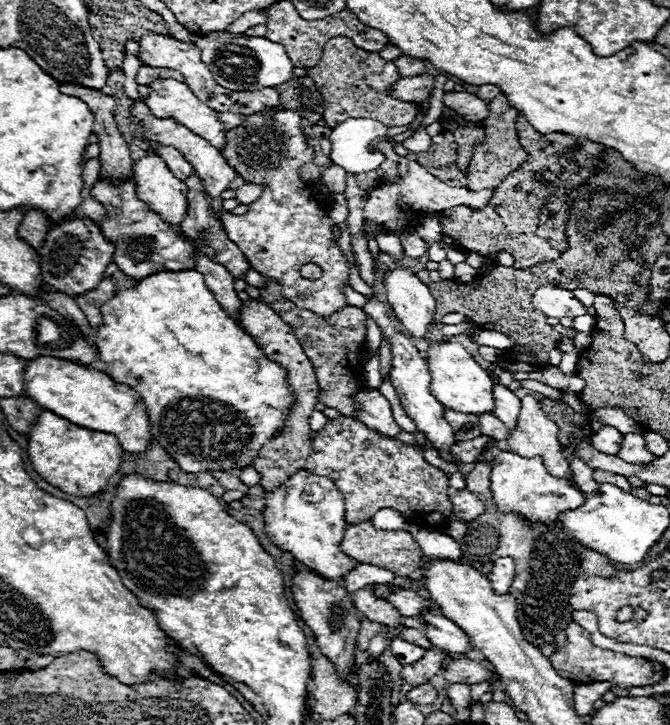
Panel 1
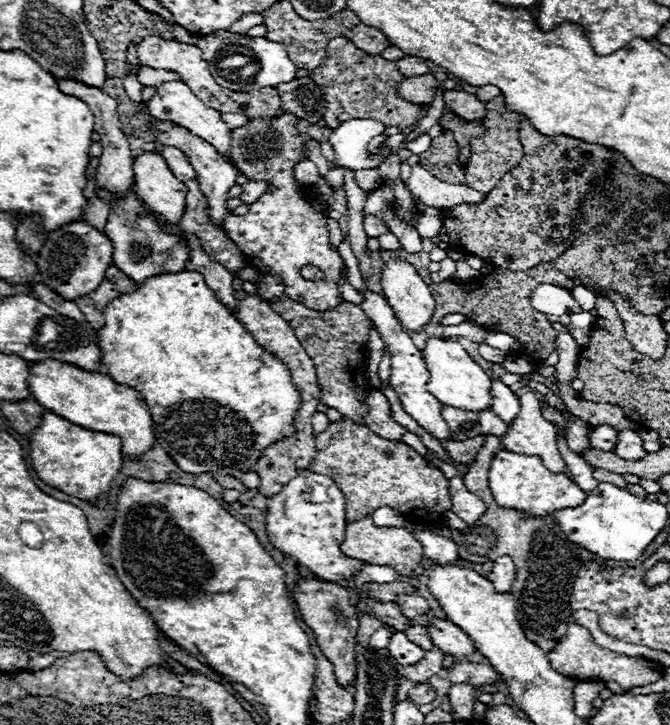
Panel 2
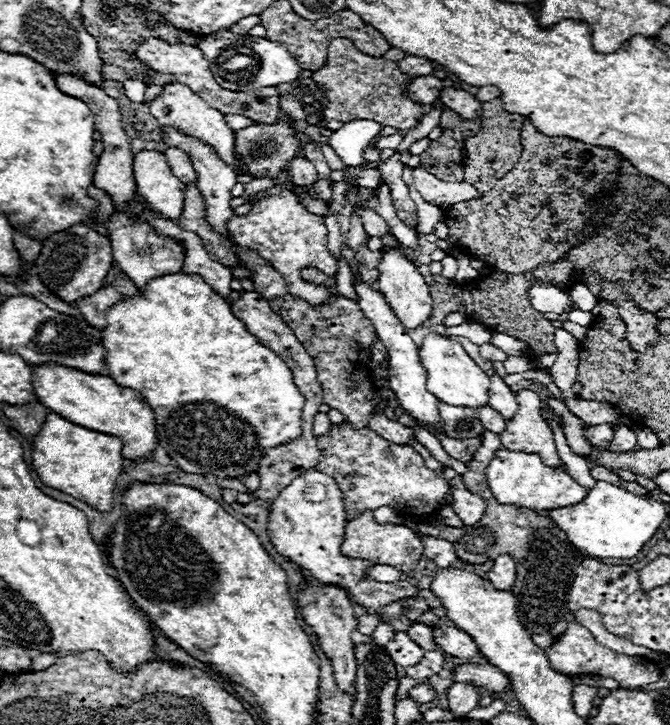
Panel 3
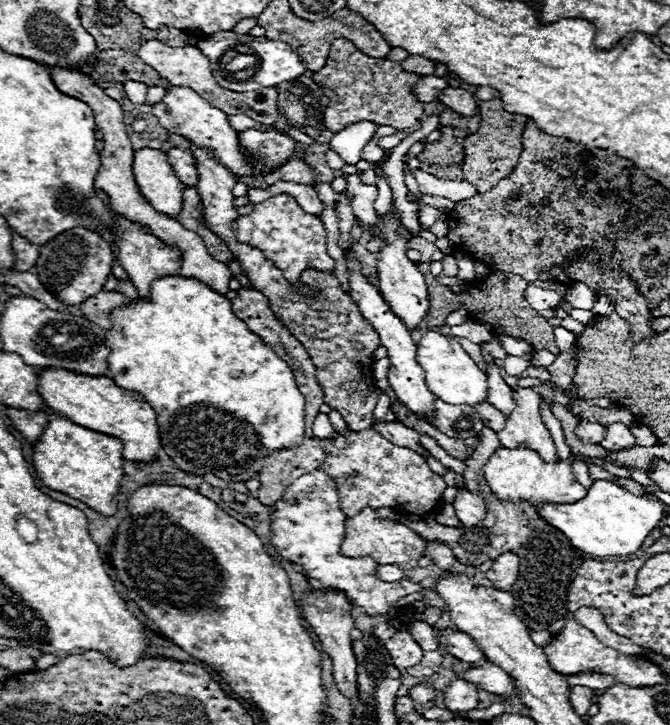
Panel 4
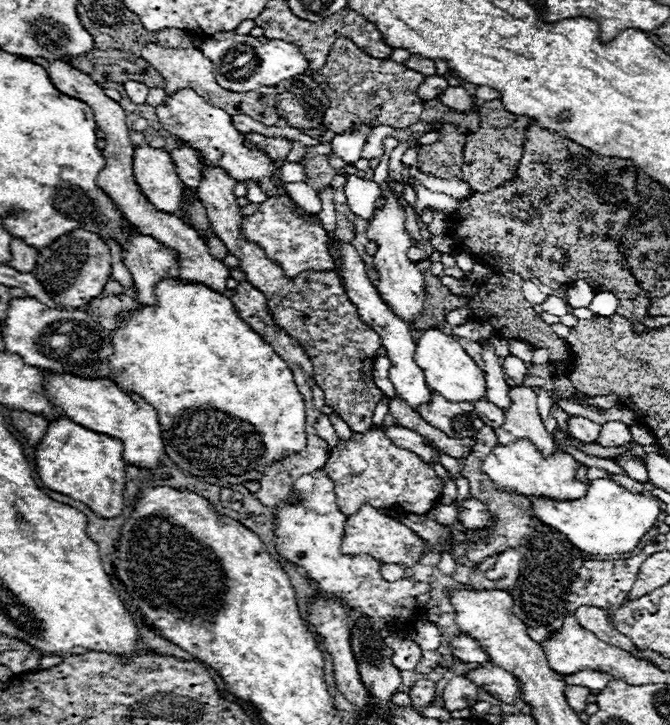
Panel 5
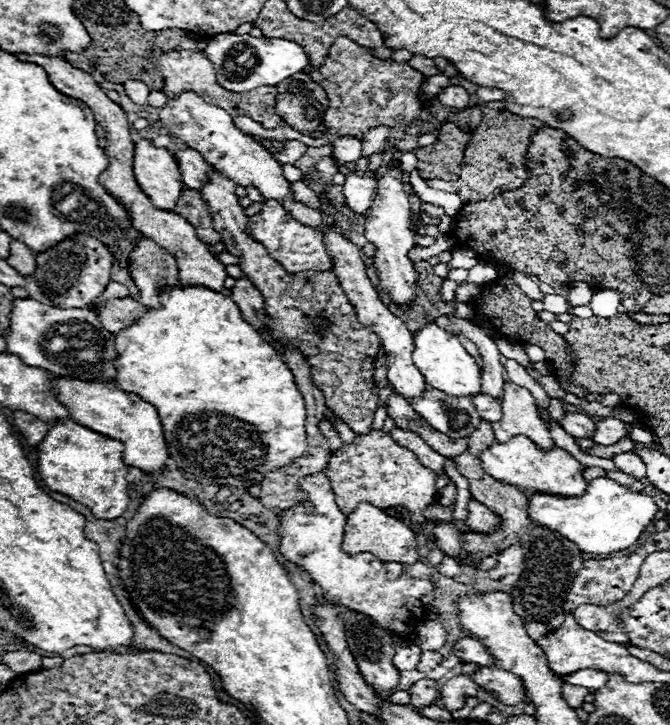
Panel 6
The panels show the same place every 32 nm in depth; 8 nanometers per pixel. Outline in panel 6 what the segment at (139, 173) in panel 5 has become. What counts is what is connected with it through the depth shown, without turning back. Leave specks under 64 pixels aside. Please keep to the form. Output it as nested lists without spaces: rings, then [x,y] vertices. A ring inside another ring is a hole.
[[[142,138],[134,148],[134,176],[156,208],[174,210],[174,204],[184,188],[174,152],[158,148],[152,140]]]

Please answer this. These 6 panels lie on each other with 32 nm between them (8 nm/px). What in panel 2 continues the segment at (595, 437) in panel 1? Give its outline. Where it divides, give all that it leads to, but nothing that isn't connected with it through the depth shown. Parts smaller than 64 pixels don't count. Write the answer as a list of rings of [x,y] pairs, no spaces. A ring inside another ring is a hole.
[[[608,424],[590,428],[588,430],[588,440],[590,440],[592,448],[604,450],[604,452],[612,452],[614,440],[616,440],[616,430],[612,426],[608,426]]]

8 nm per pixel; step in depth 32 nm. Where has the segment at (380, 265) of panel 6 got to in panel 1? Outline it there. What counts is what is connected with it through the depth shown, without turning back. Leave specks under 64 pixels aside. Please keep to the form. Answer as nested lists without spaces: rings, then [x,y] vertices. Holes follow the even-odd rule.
[[[402,264],[386,270],[382,284],[386,288],[388,304],[408,334],[426,336],[436,310],[430,288],[408,266]]]

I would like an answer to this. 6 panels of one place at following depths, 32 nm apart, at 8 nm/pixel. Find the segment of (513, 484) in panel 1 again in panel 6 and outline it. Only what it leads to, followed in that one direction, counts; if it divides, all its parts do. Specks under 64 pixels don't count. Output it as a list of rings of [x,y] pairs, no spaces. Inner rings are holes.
[[[514,436],[506,442],[494,442],[488,450],[480,454],[480,460],[484,464],[484,470],[494,476],[496,480],[504,480],[508,484],[518,486],[522,492],[554,492],[558,496],[582,496],[586,492],[586,480],[582,478],[582,464],[562,450],[560,446],[554,446],[550,450],[538,448],[530,438],[526,436]]]

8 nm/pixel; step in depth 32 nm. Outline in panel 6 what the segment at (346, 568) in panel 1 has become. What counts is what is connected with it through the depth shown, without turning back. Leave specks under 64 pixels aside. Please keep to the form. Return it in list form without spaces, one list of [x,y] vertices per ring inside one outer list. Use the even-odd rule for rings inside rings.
[[[318,474],[314,478],[304,478],[302,488],[306,488],[308,500],[300,506],[284,512],[282,520],[282,546],[280,552],[294,560],[298,566],[302,566],[310,578],[322,588],[322,594],[350,610],[358,610],[374,618],[384,630],[392,632],[392,638],[398,640],[410,640],[416,626],[424,620],[426,608],[422,602],[422,596],[428,596],[434,592],[434,584],[430,580],[418,580],[410,578],[406,572],[396,578],[386,578],[386,562],[378,560],[370,552],[364,554],[348,554],[342,552],[342,532],[346,524],[346,514],[340,512],[340,508],[334,502],[334,492],[330,486],[330,480],[324,474]]]

